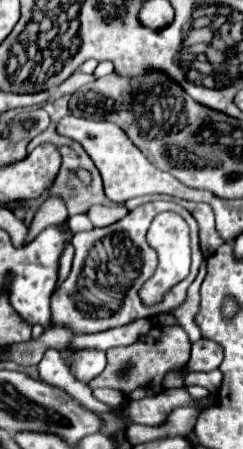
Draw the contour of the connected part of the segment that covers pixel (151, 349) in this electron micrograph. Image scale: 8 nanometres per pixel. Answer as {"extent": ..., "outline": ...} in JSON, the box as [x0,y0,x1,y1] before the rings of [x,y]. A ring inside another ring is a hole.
{"extent":[89,326,191,400],"outline":[[[153,326],[145,336],[139,336],[135,344],[129,346],[117,346],[107,350],[107,368],[103,374],[93,378],[89,382],[89,388],[113,388],[125,394],[129,400],[141,400],[145,396],[157,396],[163,392],[163,380],[169,372],[185,368],[190,359],[191,343],[183,326]],[[125,362],[133,362],[137,366],[137,372],[131,372],[127,378],[119,378],[119,368]]]}

